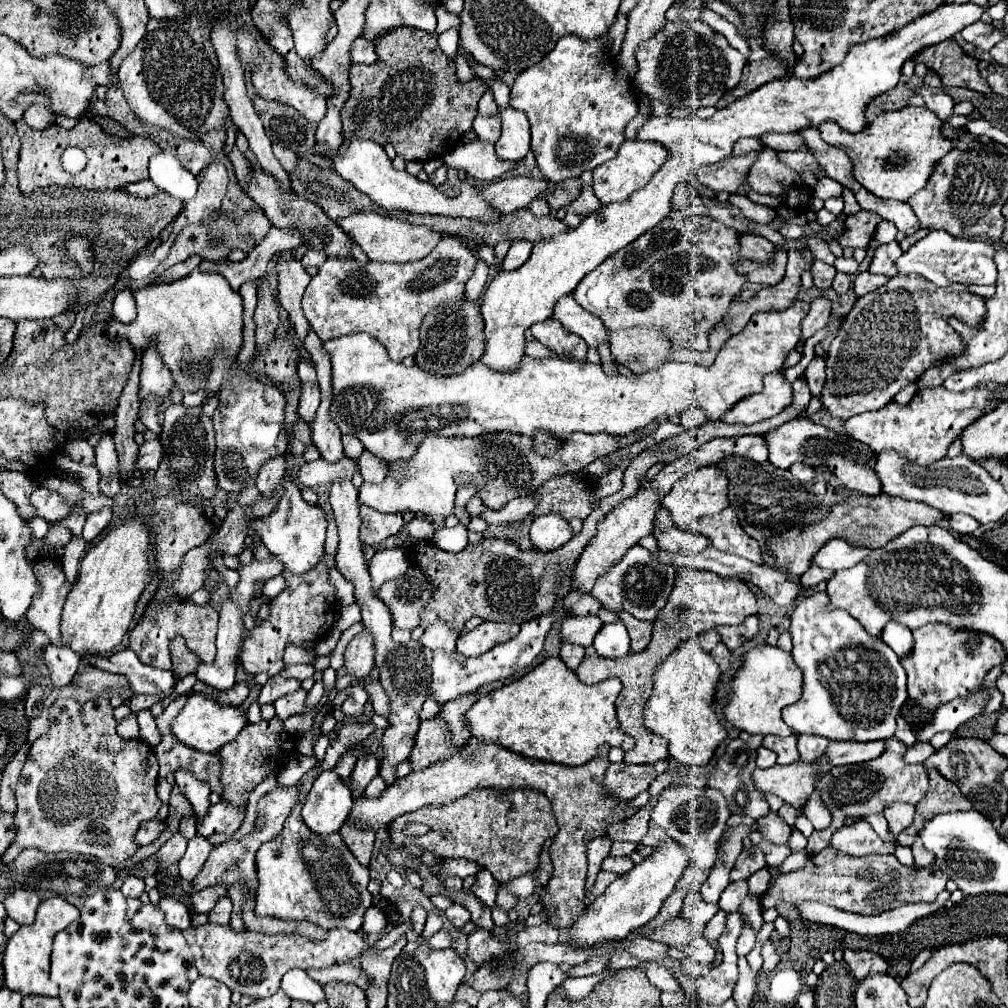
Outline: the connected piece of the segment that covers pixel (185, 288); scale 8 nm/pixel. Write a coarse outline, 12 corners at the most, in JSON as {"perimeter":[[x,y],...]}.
{"perimeter":[[218,273],[134,291],[136,321],[106,333],[156,337],[174,387],[198,391],[218,347],[242,347],[242,297]]}

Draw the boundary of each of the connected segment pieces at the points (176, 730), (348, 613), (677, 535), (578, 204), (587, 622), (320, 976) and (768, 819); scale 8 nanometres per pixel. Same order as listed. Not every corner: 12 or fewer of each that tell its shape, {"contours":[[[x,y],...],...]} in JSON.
{"contours":[[[200,693],[170,723],[190,749],[216,753],[244,727],[238,707]],[[354,603],[340,609],[335,625],[343,632],[361,621]],[[676,527],[654,533],[660,549],[698,553],[710,545],[700,533]],[[592,187],[568,205],[570,213],[590,215],[600,209]],[[592,615],[566,617],[564,641],[588,647],[602,621]],[[338,963],[308,975],[326,985],[330,981],[368,987],[366,973],[352,963]],[[778,813],[758,819],[764,839],[788,845],[792,829]]]}

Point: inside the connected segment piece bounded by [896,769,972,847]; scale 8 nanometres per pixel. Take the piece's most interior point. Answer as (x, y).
(943, 796)

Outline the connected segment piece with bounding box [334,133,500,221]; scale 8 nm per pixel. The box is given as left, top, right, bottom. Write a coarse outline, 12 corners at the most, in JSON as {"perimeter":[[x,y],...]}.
{"perimeter":[[354,135],[334,171],[388,211],[494,221],[476,187],[446,197]]}

